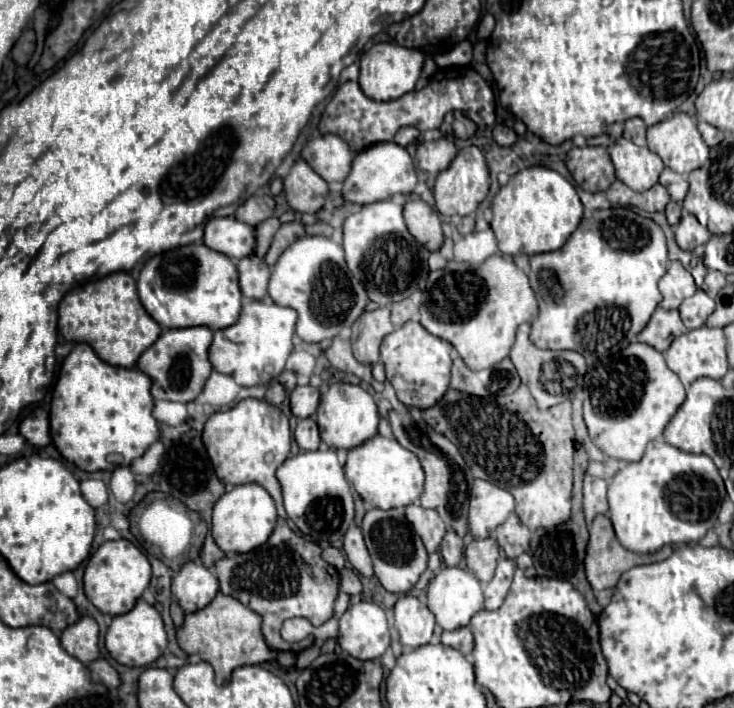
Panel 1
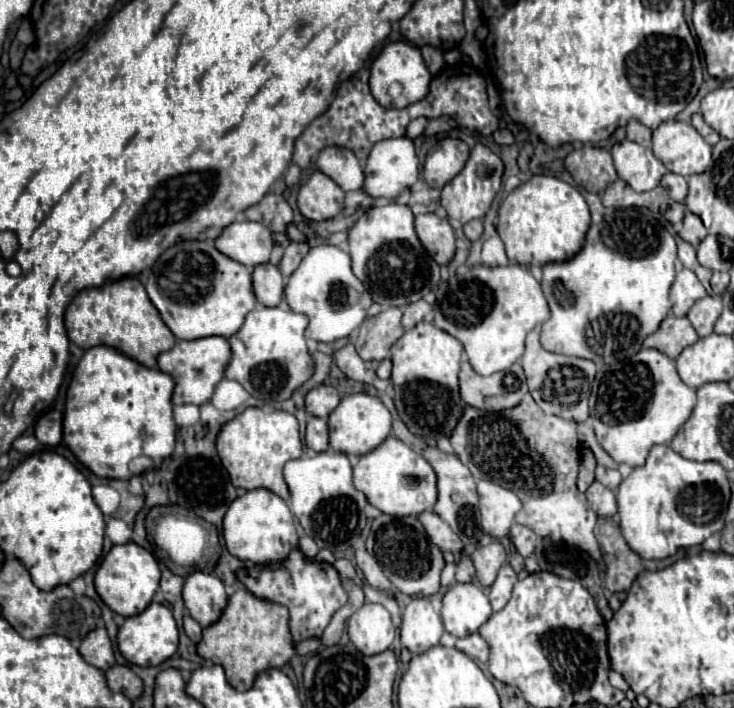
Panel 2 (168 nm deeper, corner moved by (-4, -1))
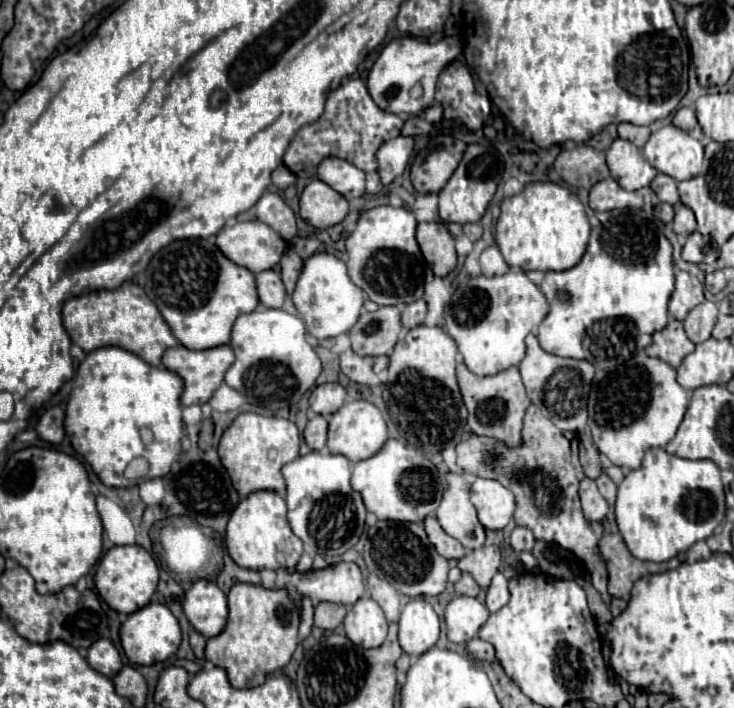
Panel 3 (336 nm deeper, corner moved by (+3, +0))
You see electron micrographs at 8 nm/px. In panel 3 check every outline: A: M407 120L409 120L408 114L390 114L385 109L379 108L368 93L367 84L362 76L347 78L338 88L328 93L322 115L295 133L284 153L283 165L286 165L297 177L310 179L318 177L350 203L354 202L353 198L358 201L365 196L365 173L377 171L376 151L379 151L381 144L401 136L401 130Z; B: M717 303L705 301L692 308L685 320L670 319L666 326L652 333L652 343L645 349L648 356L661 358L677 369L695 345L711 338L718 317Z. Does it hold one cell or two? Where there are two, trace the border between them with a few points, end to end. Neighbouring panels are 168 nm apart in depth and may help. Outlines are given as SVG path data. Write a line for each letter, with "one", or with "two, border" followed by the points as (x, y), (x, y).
A: two, border (364, 173), (359, 167), (346, 159), (336, 155), (326, 155), (317, 164), (317, 176)
B: two, border (683, 321), (684, 333), (695, 344)

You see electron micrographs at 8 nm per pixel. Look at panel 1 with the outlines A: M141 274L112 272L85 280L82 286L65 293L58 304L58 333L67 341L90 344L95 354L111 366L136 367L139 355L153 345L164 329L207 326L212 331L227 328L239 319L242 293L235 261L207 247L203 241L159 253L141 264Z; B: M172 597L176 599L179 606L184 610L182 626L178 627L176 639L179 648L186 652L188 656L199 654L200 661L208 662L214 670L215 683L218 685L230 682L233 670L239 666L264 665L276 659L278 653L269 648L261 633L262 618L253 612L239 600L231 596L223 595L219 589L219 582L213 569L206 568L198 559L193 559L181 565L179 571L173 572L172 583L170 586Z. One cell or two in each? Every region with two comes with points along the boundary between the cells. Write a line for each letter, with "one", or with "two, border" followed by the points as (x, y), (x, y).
A: two, border (136, 276), (136, 291), (142, 307), (163, 329)
B: two, border (219, 592), (202, 608), (184, 613)

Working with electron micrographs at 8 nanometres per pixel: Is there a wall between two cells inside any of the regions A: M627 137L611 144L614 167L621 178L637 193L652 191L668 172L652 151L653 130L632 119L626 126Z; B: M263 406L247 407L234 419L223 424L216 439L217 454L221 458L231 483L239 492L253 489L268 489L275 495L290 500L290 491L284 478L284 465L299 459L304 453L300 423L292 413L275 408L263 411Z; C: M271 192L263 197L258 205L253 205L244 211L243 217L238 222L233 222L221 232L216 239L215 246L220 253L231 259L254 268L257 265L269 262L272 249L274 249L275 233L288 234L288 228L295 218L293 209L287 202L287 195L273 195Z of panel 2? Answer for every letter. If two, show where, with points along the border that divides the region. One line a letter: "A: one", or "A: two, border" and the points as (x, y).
A: two, border (626, 138), (639, 143), (651, 148)
B: one
C: two, border (241, 218), (262, 222), (274, 233)

